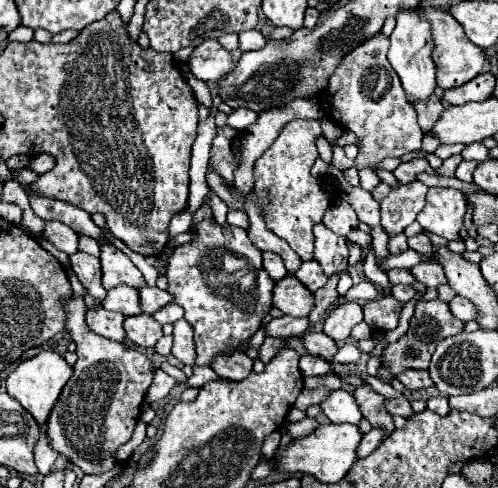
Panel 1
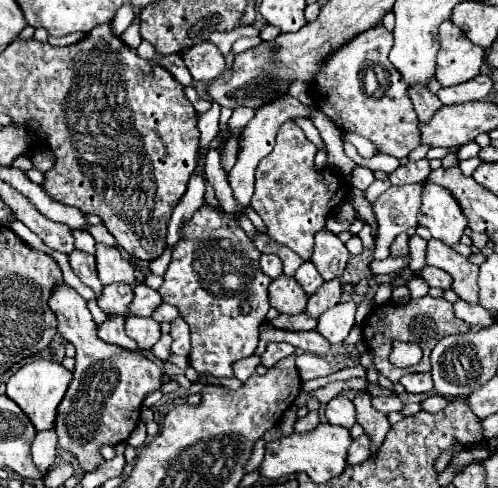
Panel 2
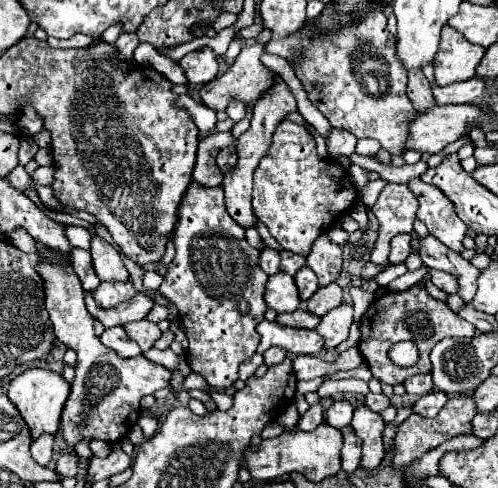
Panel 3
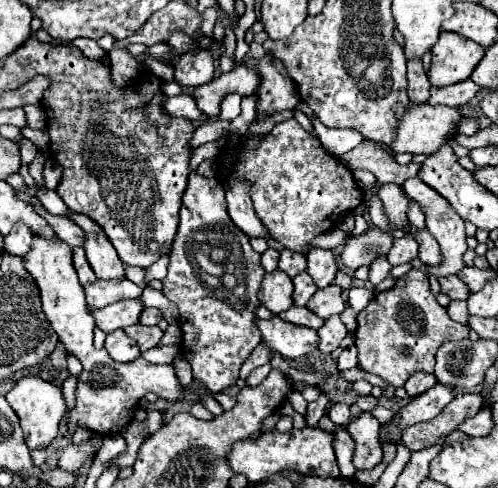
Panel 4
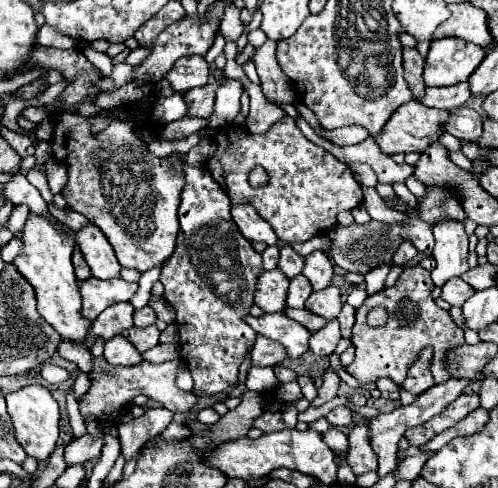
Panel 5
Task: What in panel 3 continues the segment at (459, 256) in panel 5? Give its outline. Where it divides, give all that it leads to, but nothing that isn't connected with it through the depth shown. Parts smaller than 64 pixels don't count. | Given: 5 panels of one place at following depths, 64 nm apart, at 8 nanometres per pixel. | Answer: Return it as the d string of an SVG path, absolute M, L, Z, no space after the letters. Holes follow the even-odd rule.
M410 180L408 186L416 192L416 198L420 202L418 218L426 224L428 232L438 238L444 246L448 246L454 252L462 250L462 238L466 236L466 224L458 218L454 204L440 192L438 188L432 188L430 184L422 180ZM421 267L421 269L418 269L416 271L406 272L404 275L390 282L388 284L388 290L390 292L394 292L394 291L403 291L410 288L415 283L423 280L423 277L426 276L428 270L429 270L428 267Z

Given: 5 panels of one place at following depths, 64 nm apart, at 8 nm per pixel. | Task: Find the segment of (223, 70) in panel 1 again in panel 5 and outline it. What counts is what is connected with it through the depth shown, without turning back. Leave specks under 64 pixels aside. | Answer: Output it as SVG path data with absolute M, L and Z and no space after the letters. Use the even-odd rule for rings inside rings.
M184 56L170 68L166 80L172 84L174 92L204 86L210 80L210 64L204 56Z

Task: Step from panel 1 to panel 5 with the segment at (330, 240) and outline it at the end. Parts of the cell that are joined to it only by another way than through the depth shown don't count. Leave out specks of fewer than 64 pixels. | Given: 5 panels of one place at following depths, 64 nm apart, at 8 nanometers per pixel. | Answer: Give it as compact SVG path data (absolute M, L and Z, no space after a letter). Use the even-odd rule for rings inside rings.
M318 250L318 252L312 252L306 256L306 266L304 266L302 274L310 280L314 290L324 290L332 282L334 266L332 266L330 258Z

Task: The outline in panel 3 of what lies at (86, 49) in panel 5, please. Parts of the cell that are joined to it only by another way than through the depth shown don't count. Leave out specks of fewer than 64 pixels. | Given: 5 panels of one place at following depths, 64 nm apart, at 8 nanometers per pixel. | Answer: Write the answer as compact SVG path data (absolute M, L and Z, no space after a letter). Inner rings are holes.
M76 34L70 40L58 40L58 38L48 38L48 44L52 48L88 48L92 46L92 38L86 34Z

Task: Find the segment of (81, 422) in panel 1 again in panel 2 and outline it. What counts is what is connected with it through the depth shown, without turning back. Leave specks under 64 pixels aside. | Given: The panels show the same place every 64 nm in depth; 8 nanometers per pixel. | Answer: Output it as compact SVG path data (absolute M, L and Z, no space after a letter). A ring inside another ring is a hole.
M58 284L48 304L58 316L58 334L76 346L74 378L58 406L54 424L58 448L70 452L84 472L94 472L104 464L100 454L102 446L116 446L128 440L140 420L144 396L160 386L162 370L140 352L100 340L96 336L96 326L86 300L68 284Z

